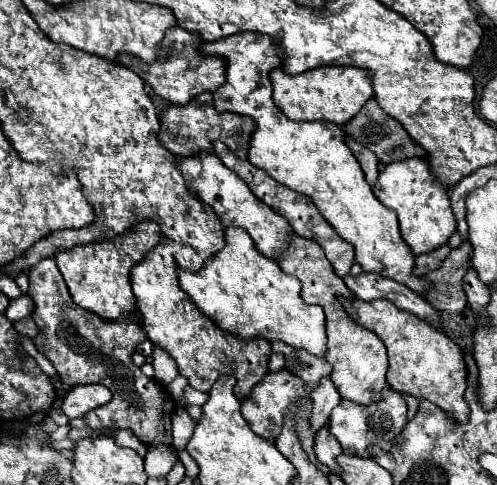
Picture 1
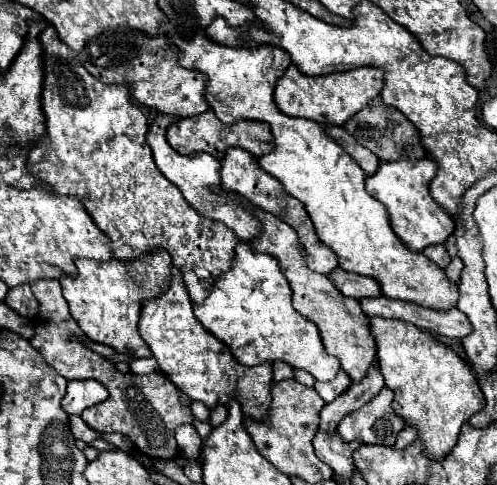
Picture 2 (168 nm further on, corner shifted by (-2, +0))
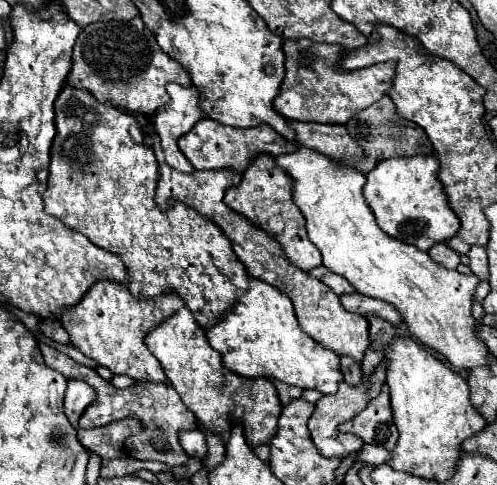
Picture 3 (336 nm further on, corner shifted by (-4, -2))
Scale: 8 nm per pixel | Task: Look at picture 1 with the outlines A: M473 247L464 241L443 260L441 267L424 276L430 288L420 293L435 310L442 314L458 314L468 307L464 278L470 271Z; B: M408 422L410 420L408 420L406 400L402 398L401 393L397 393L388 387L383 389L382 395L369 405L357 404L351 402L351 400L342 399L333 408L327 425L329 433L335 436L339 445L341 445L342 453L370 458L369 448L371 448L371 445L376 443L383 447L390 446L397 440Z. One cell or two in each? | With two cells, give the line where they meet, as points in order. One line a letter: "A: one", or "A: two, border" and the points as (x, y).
A: one
B: one

